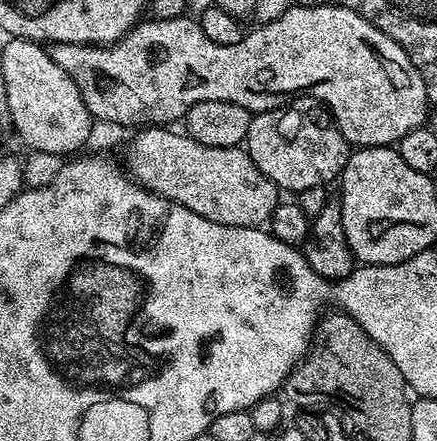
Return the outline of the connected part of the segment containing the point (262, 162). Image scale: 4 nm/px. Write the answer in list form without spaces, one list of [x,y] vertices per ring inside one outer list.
[[[289,104],[276,110],[253,113],[246,149],[262,176],[266,176],[281,191],[291,192],[335,183],[350,153],[348,142],[331,113],[320,104]]]

